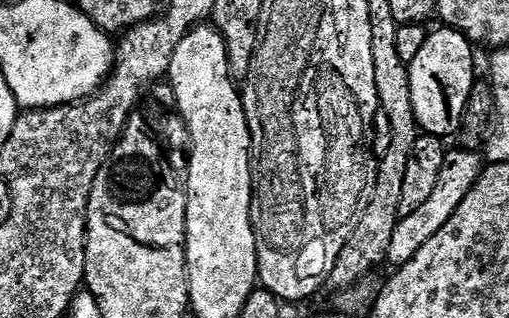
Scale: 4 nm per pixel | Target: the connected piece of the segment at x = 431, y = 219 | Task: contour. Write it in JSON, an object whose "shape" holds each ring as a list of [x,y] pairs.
{"shape":[[[467,148],[459,149],[454,151],[451,149],[445,153],[443,171],[439,173],[434,192],[430,192],[430,199],[414,212],[403,215],[395,226],[387,256],[387,261],[394,263],[394,266],[407,263],[413,258],[415,252],[426,244],[426,240],[432,239],[449,222],[462,200],[471,192],[474,184],[483,174],[483,157],[481,155],[479,157],[477,151]]]}

